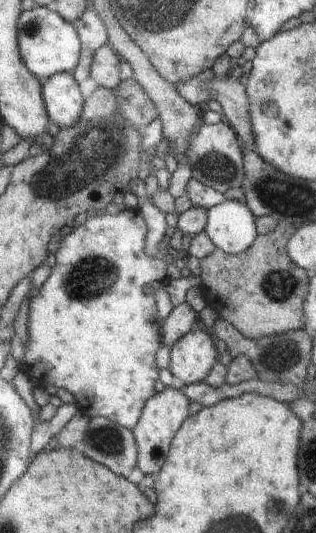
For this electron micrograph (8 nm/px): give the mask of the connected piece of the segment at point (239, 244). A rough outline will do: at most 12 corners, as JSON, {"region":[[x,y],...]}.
{"region":[[244,200],[207,210],[204,231],[227,254],[254,243]]}

